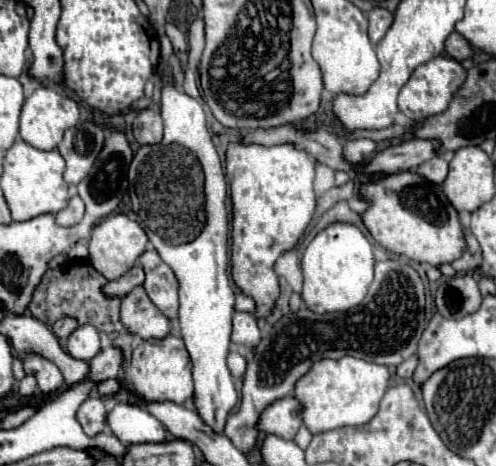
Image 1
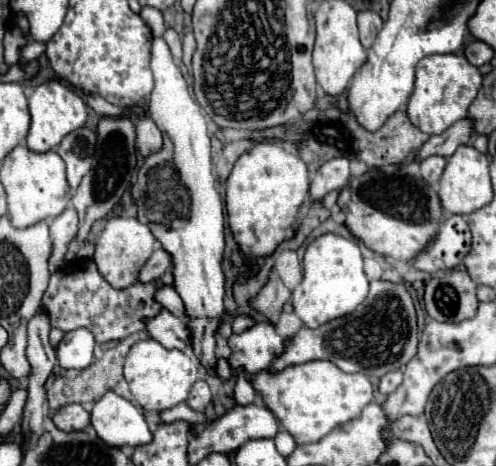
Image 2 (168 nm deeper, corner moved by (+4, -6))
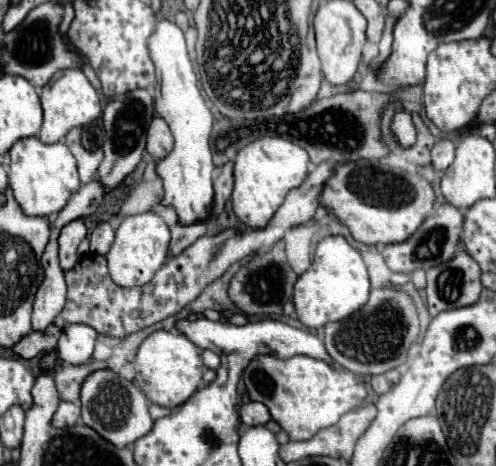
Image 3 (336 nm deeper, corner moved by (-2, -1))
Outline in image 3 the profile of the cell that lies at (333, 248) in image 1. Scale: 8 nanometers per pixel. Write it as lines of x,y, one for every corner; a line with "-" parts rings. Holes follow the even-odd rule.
328,236
318,242
310,270
306,270
296,280
294,308
298,320
306,328
318,330
328,322
338,322
342,318
348,318
352,312
360,310
366,304
368,294
370,282
360,252
352,248
342,236

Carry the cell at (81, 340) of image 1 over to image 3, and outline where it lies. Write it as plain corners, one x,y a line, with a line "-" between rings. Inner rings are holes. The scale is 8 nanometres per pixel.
72,324
62,330
58,340
58,356
68,364
84,364
92,358
96,344
96,330
86,324

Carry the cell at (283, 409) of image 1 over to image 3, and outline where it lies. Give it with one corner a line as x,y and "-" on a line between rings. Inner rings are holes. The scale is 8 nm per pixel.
248,402
240,408
240,418
248,426
258,426
258,424
266,424
270,420
270,414
268,414
268,408
264,404

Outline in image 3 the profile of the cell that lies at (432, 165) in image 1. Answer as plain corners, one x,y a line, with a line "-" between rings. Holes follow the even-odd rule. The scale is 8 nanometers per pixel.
448,138
438,140
432,148
432,166
434,166
434,170
446,170
454,160
454,152
456,152
456,144
452,140
448,140

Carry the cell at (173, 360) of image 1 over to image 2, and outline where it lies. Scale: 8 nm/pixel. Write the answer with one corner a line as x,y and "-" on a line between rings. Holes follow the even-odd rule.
144,339
144,341
138,341
128,351
124,361
124,377
130,385
130,391
136,403
146,411
160,413
182,403
188,397
190,387
196,381
206,381
208,375
204,367
200,367
191,346
187,346
185,350
164,349
158,341

